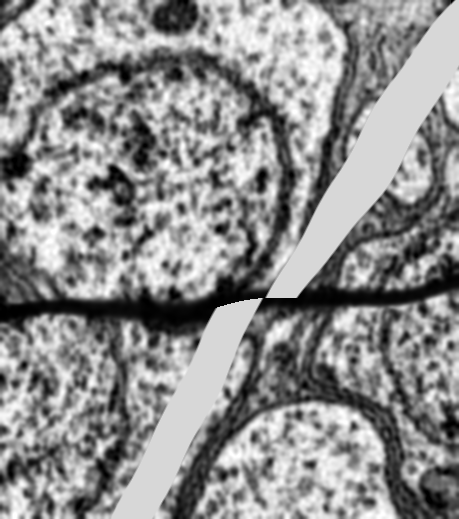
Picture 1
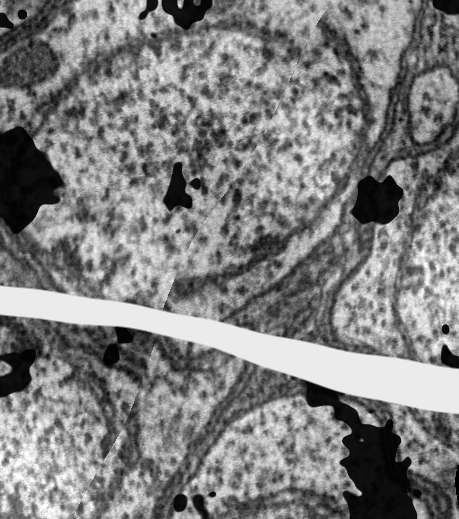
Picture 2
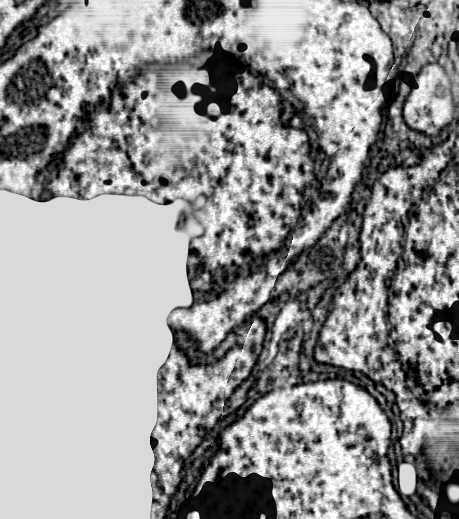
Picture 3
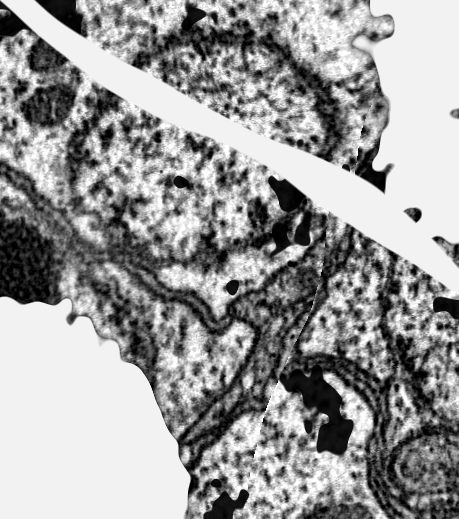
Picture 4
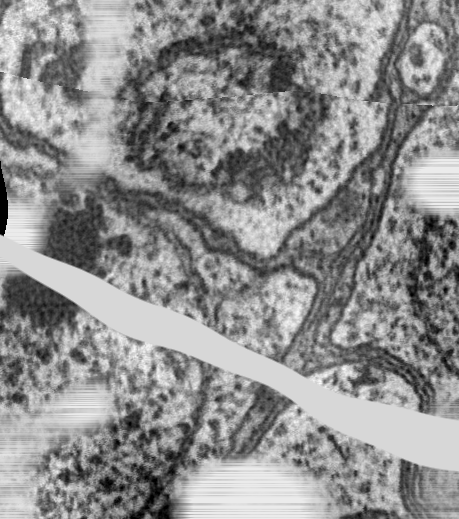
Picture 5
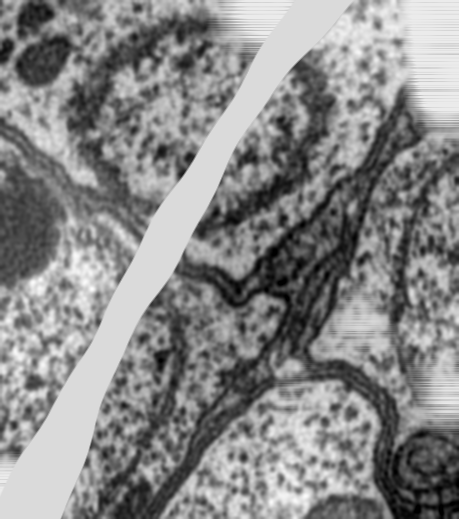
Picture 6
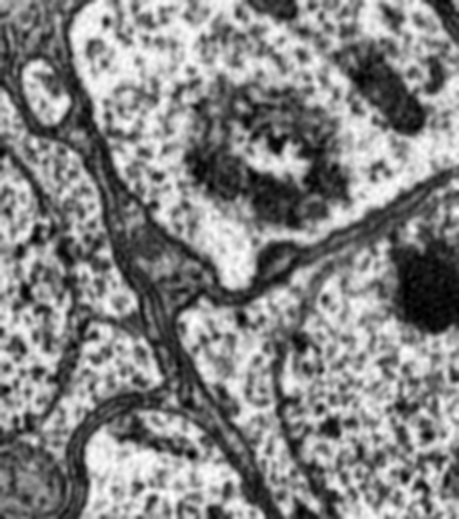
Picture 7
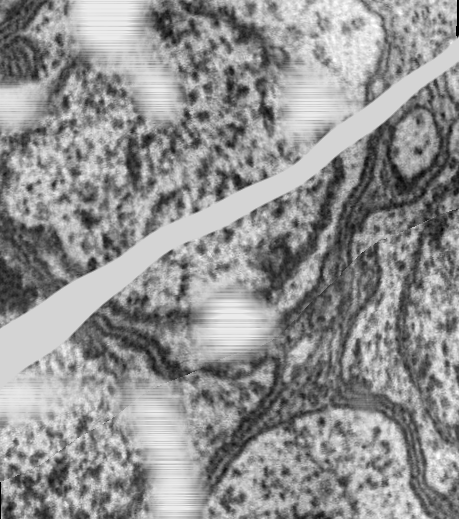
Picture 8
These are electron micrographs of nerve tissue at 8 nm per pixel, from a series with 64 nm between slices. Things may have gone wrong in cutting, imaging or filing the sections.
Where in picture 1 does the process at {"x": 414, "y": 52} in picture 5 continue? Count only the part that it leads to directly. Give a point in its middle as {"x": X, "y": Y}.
{"x": 407, "y": 179}

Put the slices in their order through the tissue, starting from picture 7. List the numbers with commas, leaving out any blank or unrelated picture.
7, 5, 6, 4, 3, 1, 8, 2

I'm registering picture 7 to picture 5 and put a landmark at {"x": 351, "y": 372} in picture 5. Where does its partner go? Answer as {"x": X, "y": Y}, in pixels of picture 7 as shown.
{"x": 146, "y": 416}

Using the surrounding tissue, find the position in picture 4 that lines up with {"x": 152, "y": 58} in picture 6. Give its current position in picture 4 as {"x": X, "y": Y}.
{"x": 177, "y": 75}

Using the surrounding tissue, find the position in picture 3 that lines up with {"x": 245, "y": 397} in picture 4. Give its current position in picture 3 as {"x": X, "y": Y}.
{"x": 267, "y": 382}

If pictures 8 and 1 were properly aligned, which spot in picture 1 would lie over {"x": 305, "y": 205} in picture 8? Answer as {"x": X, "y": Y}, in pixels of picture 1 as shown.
{"x": 269, "y": 218}

